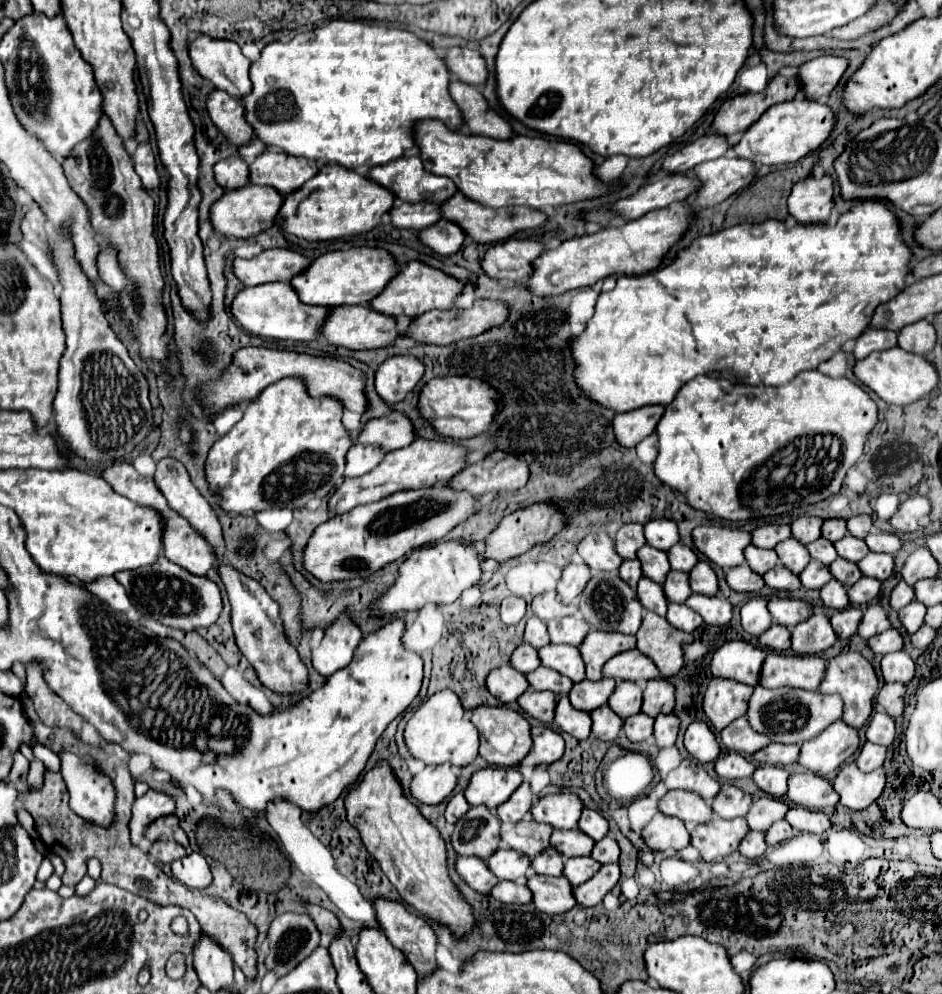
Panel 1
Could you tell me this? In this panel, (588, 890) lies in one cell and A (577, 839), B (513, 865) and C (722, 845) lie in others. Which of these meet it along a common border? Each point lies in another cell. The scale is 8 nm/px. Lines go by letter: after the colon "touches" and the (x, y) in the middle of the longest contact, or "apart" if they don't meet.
A: apart
B: apart
C: apart

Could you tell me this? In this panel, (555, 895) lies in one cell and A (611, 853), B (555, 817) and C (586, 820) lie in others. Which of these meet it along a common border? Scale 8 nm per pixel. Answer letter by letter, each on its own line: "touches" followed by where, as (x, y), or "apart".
A: apart
B: apart
C: apart

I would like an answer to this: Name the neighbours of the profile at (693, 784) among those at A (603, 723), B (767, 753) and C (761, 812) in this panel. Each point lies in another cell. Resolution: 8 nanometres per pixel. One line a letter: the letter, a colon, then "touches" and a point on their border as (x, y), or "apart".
A: apart
B: apart
C: apart

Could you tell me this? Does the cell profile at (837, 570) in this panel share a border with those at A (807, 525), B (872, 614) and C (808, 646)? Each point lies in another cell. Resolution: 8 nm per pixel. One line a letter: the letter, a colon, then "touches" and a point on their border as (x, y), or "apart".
A: apart
B: apart
C: apart

